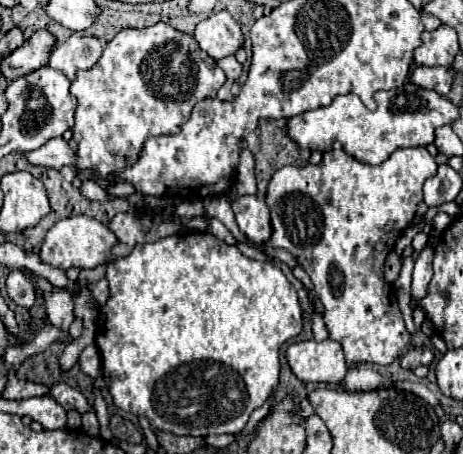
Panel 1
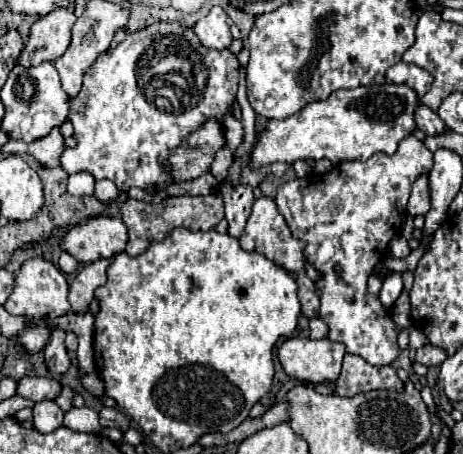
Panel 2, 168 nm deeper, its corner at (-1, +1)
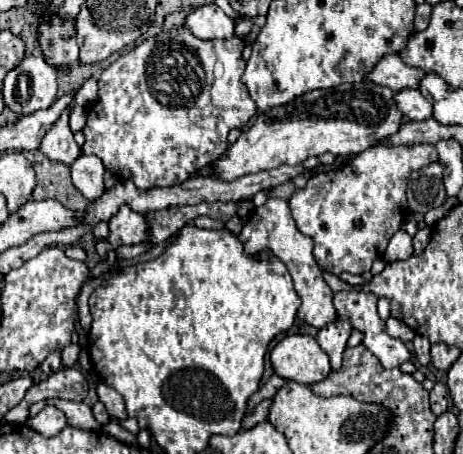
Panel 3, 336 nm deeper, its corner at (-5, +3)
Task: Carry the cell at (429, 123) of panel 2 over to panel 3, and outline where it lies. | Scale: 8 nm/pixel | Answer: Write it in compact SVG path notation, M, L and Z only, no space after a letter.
M403 89L395 93L395 101L399 111L403 111L403 115L411 121L425 121L433 117L431 103L419 93L419 89Z

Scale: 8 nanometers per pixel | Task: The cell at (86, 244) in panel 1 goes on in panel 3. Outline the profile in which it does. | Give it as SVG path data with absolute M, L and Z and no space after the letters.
M121 207L117 215L109 219L109 235L105 239L95 239L95 251L99 257L107 257L109 251L115 251L119 245L137 245L145 241L145 215Z

